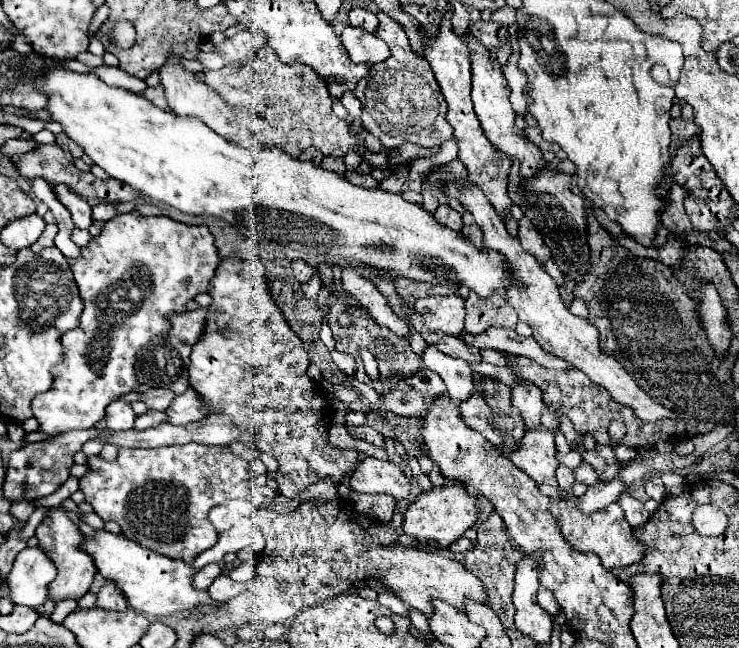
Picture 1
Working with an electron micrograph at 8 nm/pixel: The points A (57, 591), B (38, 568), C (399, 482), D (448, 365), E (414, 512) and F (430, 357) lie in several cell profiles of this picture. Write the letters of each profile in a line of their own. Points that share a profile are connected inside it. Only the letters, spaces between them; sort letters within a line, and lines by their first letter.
A
B
C
D F
E

